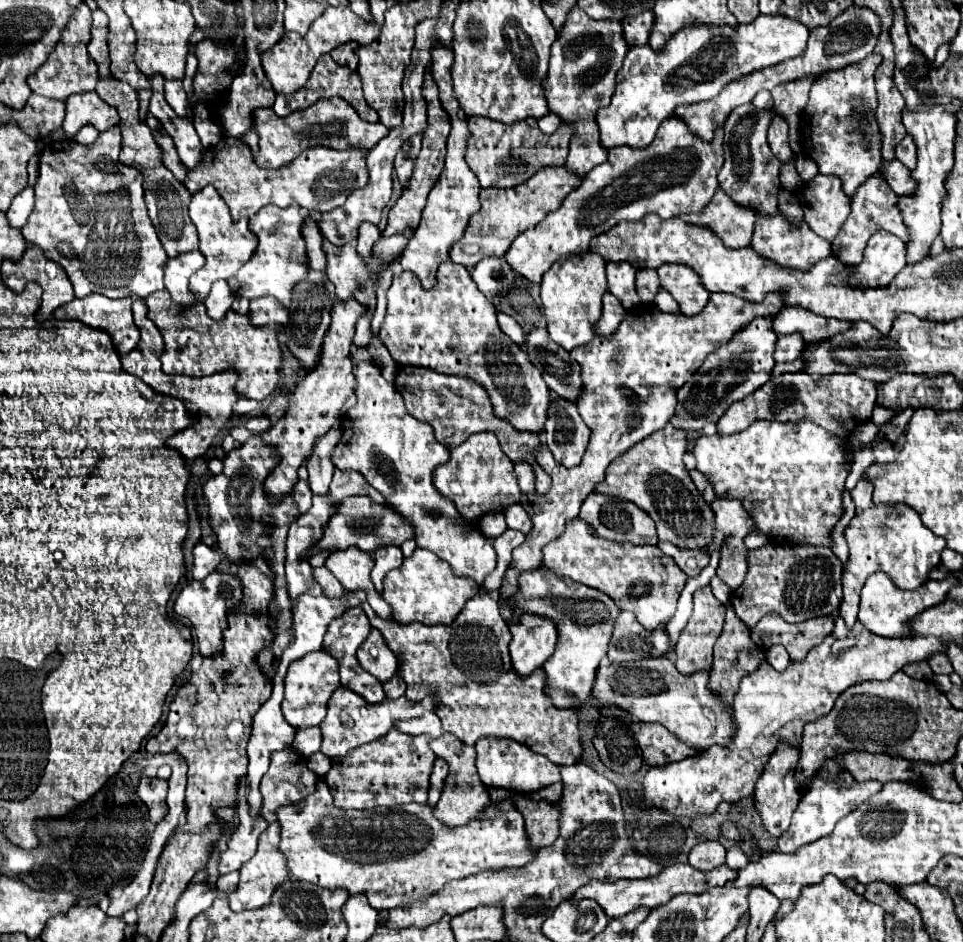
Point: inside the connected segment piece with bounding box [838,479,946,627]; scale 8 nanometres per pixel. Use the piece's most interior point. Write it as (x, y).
(893, 540)

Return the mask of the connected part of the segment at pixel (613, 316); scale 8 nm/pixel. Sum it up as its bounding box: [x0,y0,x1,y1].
[598,293,626,337]

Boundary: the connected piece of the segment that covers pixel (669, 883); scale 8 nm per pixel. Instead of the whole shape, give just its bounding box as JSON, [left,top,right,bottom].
[570,863,708,917]

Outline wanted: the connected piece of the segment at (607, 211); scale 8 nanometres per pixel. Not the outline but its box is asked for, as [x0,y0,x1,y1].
[504,117,724,283]

